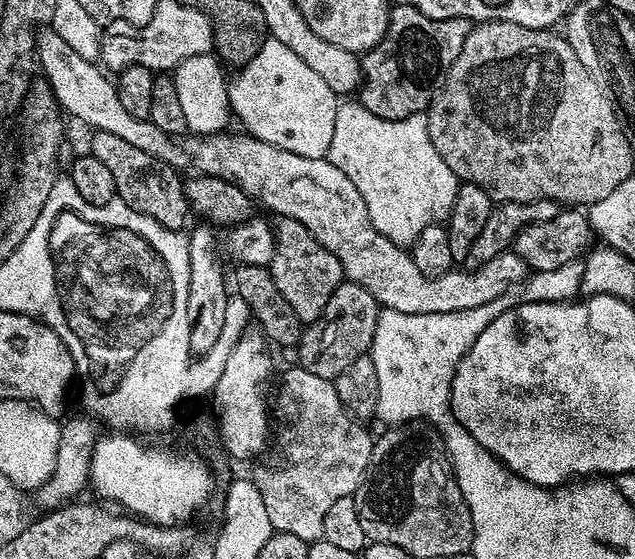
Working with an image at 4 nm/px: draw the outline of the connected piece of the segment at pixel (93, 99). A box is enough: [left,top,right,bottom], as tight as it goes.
[34,25,528,314]

